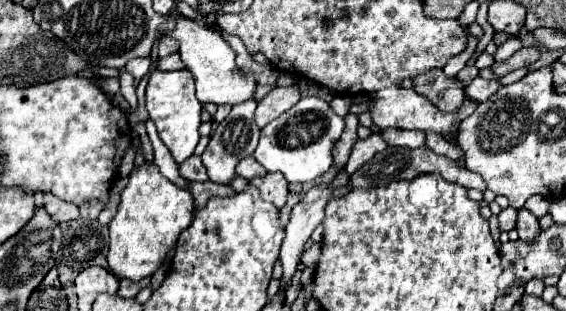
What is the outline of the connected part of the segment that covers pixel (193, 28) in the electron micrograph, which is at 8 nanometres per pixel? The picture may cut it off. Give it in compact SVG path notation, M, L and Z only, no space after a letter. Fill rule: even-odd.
M184 16L178 18L176 30L172 30L168 36L176 38L180 44L180 56L188 70L196 78L196 94L198 100L204 102L214 102L214 104L240 104L246 100L254 98L256 92L256 76L254 74L244 74L236 66L236 52L228 46L228 42L220 36L218 30L212 30L208 26L202 26L194 20L188 20Z

